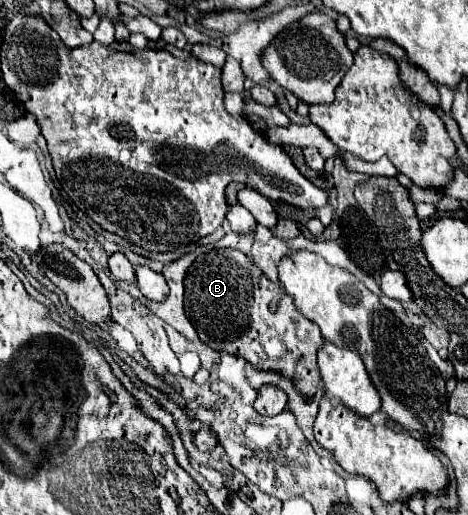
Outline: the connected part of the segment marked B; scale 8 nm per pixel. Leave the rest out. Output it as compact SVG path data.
M213 248L213 250L209 250L207 254L201 254L201 256L187 268L187 278L185 278L185 314L187 314L189 322L195 326L199 338L201 338L209 348L221 350L221 352L231 352L231 354L237 354L237 356L243 356L243 358L245 358L251 366L255 366L255 368L279 370L281 374L287 374L287 376L295 382L297 390L303 392L303 394L307 394L307 396L315 394L315 390L321 386L321 376L319 376L319 368L317 368L317 350L323 346L323 336L321 336L319 328L317 328L313 322L309 322L307 318L303 318L303 316L295 310L291 296L287 296L285 290L283 290L279 284L269 282L269 280L259 272L259 268L257 268L243 252L233 250L233 248Z

